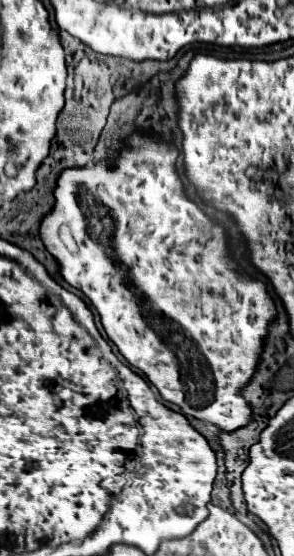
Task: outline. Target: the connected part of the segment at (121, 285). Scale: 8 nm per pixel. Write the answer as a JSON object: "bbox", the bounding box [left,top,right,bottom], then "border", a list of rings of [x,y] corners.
{"bbox":[41,133,275,431],"border":[[[133,133],[127,139],[127,151],[121,153],[121,157],[115,161],[115,169],[109,169],[103,161],[95,163],[93,167],[83,167],[83,169],[67,169],[59,179],[55,187],[55,209],[45,215],[41,223],[41,239],[47,247],[47,251],[59,261],[61,265],[61,275],[63,279],[85,293],[95,309],[99,311],[103,319],[103,327],[109,335],[109,339],[117,345],[119,353],[137,369],[141,369],[147,379],[159,389],[161,397],[169,403],[175,403],[181,407],[185,415],[193,415],[199,421],[211,423],[223,431],[233,431],[237,427],[243,427],[249,423],[251,417],[251,407],[243,397],[237,395],[237,391],[249,381],[249,377],[255,371],[255,365],[259,361],[259,351],[261,351],[261,341],[267,333],[267,323],[273,319],[275,305],[271,297],[265,291],[265,285],[259,280],[249,277],[249,275],[230,256],[228,249],[229,236],[223,227],[213,227],[211,221],[203,215],[203,211],[185,197],[183,183],[175,171],[175,159],[177,159],[177,149],[171,145],[163,145],[163,141],[157,141],[155,137],[145,137],[141,133]]]}

